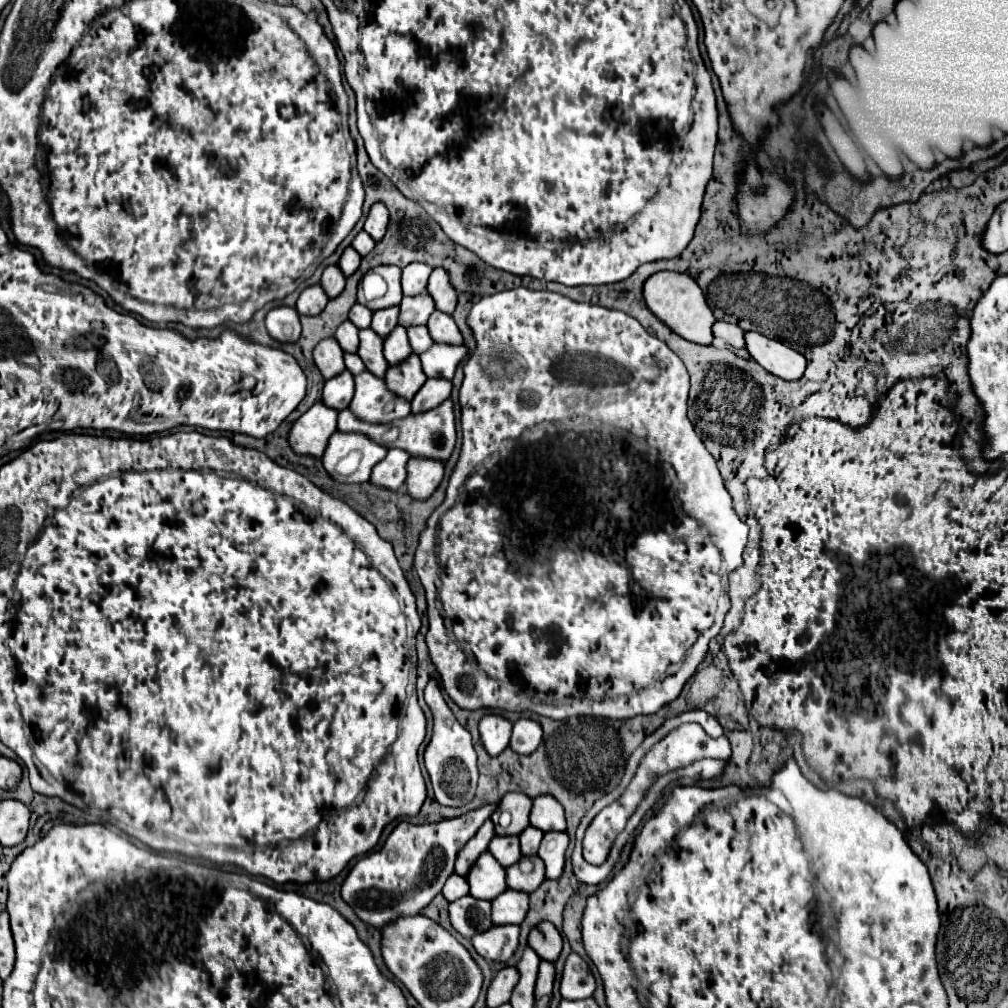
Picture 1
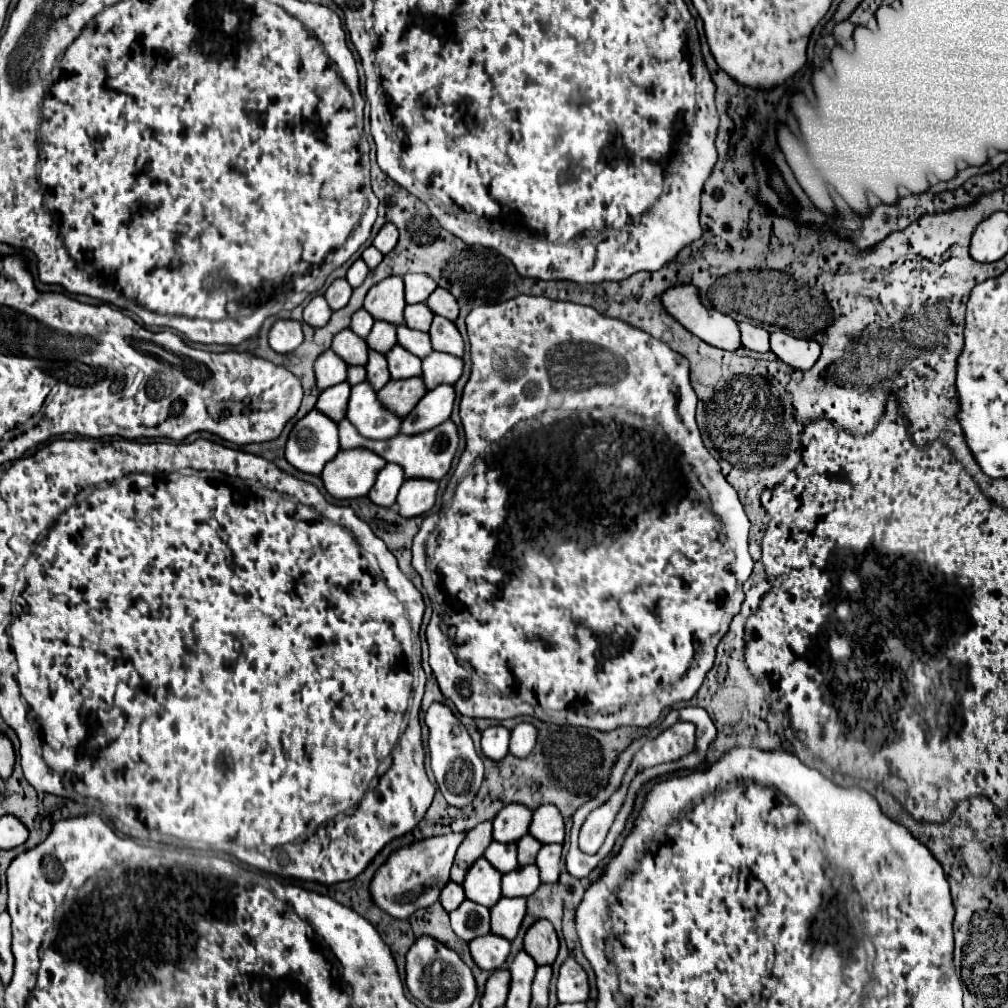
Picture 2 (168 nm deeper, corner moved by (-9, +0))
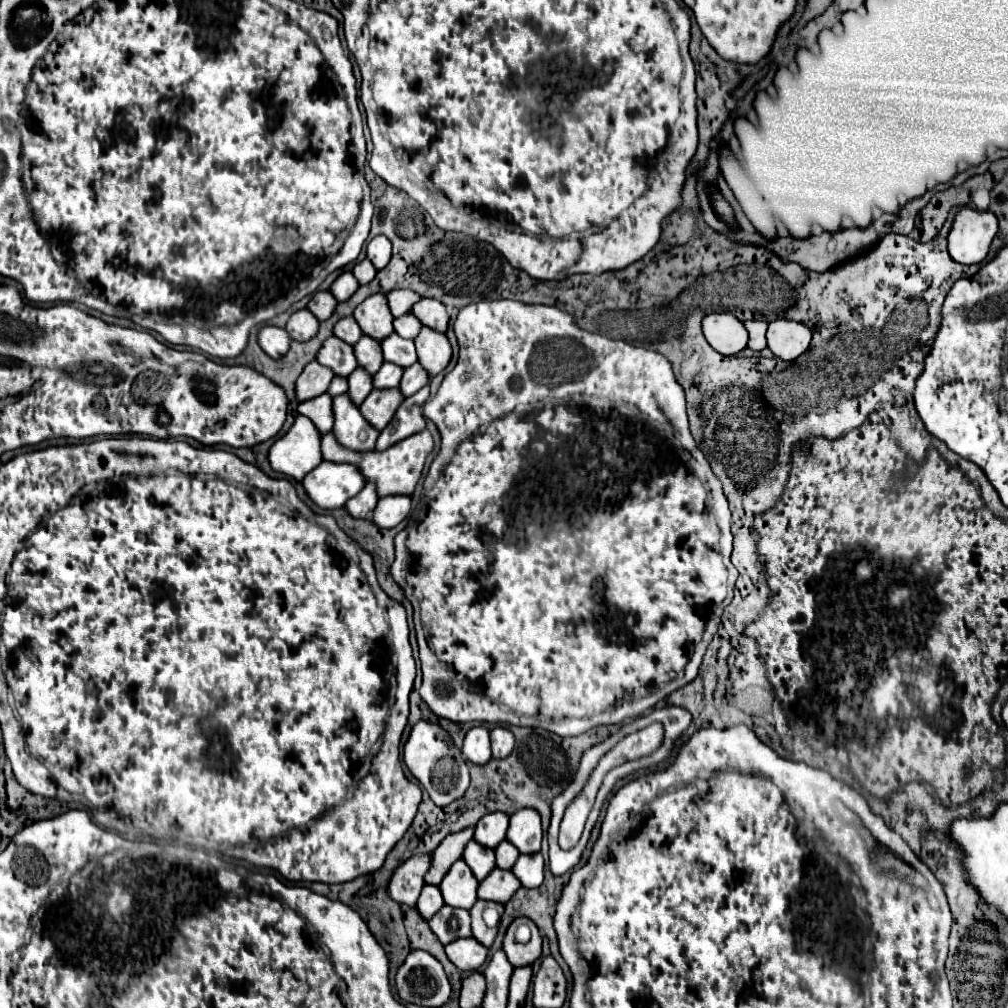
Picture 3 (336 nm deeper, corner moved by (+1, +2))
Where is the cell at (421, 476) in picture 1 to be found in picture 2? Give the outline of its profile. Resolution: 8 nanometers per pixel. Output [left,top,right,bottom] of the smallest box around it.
[397,481,437,519]

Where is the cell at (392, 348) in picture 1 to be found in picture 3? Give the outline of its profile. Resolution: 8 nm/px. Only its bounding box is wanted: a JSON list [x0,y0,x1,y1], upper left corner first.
[373,361,403,389]

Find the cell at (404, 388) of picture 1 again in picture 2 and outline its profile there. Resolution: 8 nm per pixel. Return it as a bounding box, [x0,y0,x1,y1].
[377,377,427,419]

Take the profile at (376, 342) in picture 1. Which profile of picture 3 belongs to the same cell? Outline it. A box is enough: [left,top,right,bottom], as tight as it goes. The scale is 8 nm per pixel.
[347,367,373,407]

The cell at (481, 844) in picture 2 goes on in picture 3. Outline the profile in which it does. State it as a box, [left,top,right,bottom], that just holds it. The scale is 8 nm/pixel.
[425,827,473,885]

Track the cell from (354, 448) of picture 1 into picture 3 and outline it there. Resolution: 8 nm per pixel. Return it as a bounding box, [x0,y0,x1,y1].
[303,461,365,509]

